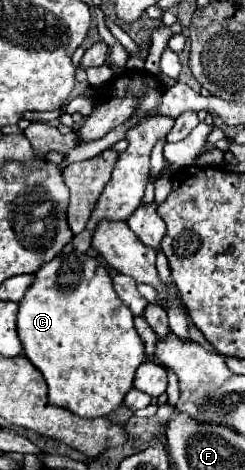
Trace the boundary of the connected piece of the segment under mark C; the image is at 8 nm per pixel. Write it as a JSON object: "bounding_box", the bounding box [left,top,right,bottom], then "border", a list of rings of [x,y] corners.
{"bounding_box":[17,253,145,419],"border":[[[71,253],[57,257],[35,271],[29,291],[19,301],[17,333],[25,357],[41,371],[49,385],[49,401],[85,419],[103,417],[117,409],[123,403],[125,393],[133,387],[137,367],[145,361],[145,345],[135,331],[133,313],[117,297],[107,267],[91,255]]]}

